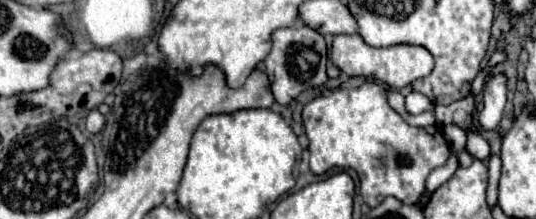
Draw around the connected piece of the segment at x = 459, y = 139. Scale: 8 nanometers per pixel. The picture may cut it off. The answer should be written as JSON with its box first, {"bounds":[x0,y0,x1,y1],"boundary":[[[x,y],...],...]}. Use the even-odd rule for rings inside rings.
{"bounds":[443,125,467,151],"boundary":[[[445,125],[443,133],[445,133],[445,139],[449,141],[453,151],[463,151],[465,149],[465,137],[467,135],[465,135],[465,131],[461,127],[457,127],[457,125]]]}

